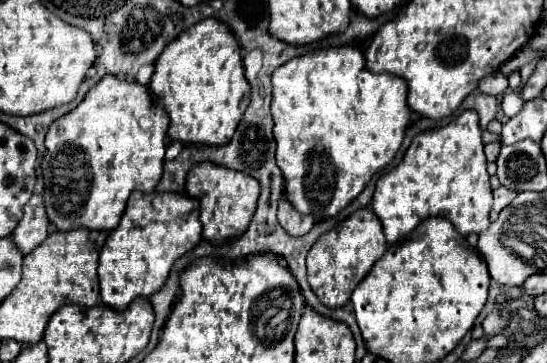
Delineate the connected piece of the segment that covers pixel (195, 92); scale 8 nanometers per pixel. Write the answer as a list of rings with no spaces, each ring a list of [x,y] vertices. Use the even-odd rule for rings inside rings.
[[[208,17],[182,31],[154,63],[150,89],[170,115],[168,137],[180,143],[224,145],[234,135],[248,103],[250,85],[244,77],[242,47],[234,33],[218,19]]]

